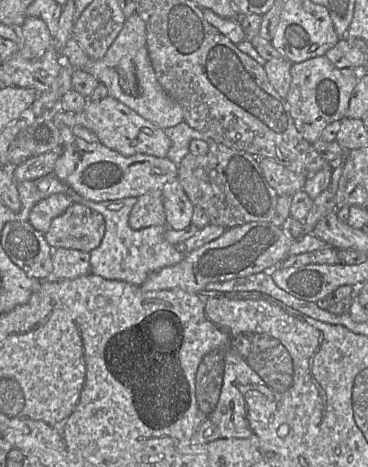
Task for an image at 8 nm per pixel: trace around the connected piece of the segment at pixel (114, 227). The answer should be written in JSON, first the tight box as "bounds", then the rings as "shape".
{"bounds":[64,189,185,286],"shape":[[[72,189],[64,194],[69,196],[73,203],[87,206],[100,213],[105,219],[106,230],[101,244],[89,252],[92,274],[108,280],[121,280],[140,286],[152,273],[173,266],[185,258],[185,254],[179,252],[166,240],[167,225],[150,226],[140,230],[134,230],[129,226],[129,215],[138,198],[94,202],[83,198]]]}

